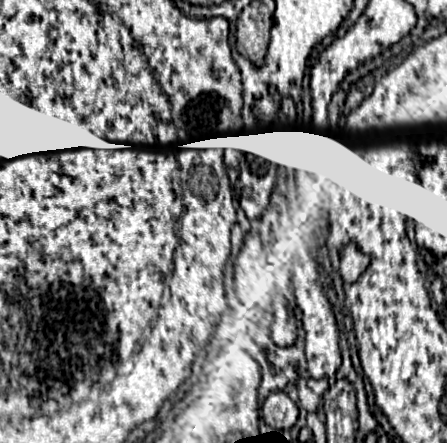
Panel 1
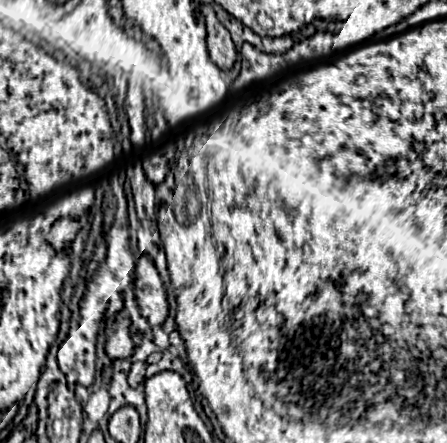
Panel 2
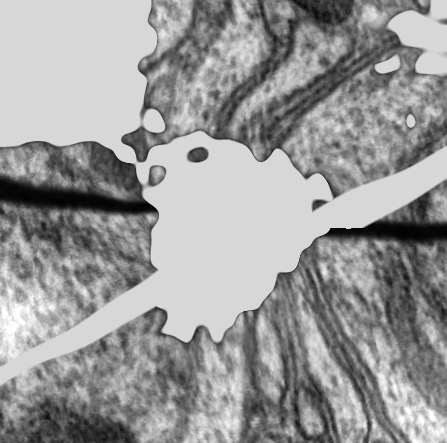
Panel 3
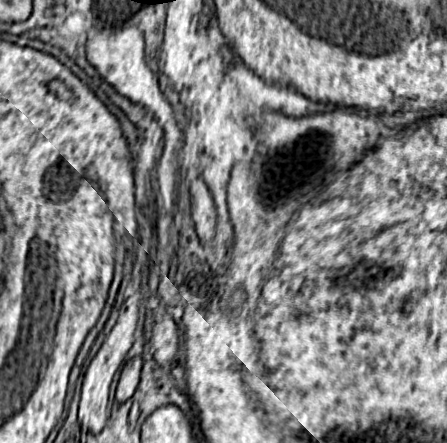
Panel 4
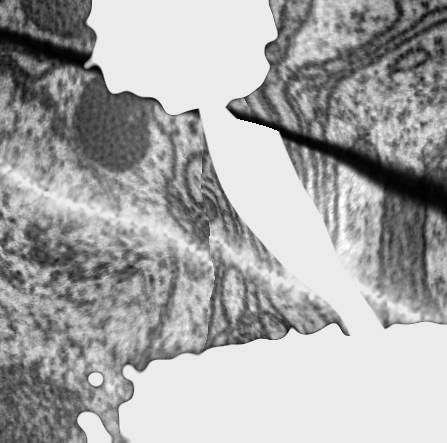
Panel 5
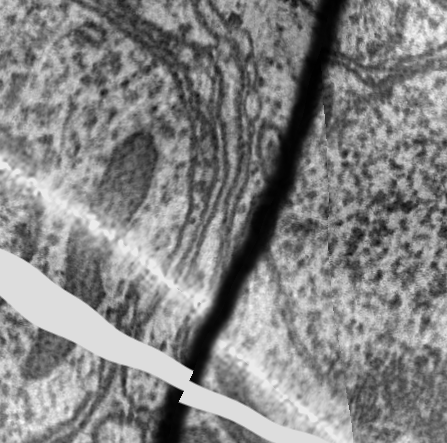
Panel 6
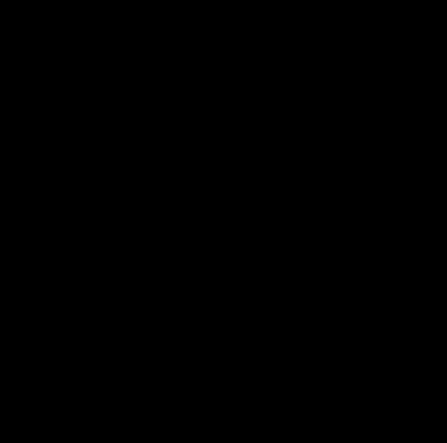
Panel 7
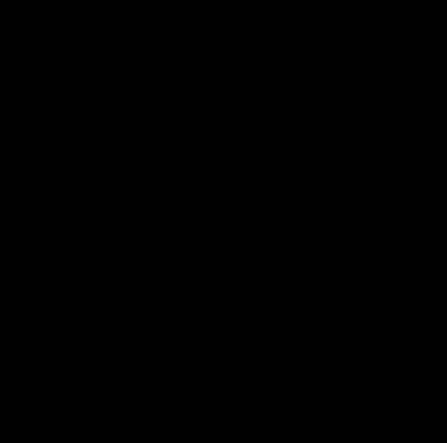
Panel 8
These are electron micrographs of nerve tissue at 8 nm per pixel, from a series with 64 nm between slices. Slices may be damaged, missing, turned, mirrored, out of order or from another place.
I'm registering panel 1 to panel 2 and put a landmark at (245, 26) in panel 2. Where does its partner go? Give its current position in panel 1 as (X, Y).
(220, 3)

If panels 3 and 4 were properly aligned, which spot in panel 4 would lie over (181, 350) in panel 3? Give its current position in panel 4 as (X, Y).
(266, 349)

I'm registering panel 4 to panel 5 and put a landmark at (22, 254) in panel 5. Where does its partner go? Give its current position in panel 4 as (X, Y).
(400, 273)

